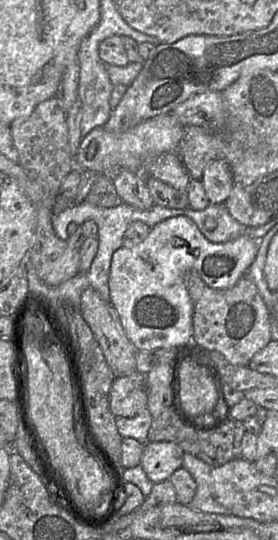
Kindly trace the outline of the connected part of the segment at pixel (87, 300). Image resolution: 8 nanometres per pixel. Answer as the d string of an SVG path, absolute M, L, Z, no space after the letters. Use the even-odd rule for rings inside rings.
M92 287L81 294L80 312L97 340L104 357L117 377L139 375L137 372L137 348L127 337L118 313L113 305L101 298Z

